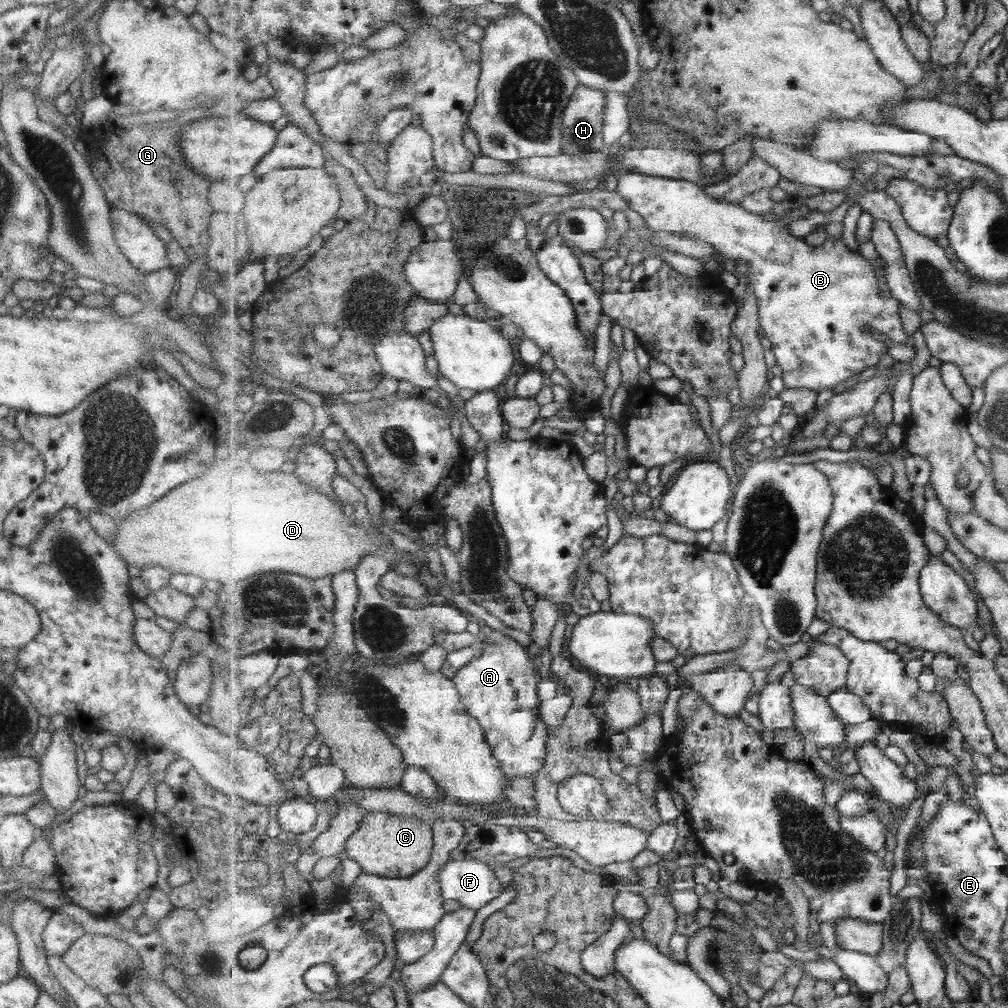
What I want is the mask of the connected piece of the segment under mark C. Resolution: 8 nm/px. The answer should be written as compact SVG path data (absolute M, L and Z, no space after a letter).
M368 812L361 826L349 837L346 856L358 863L363 873L387 878L409 878L422 871L432 859L434 852L434 826L425 824L418 816L401 816L391 812Z

